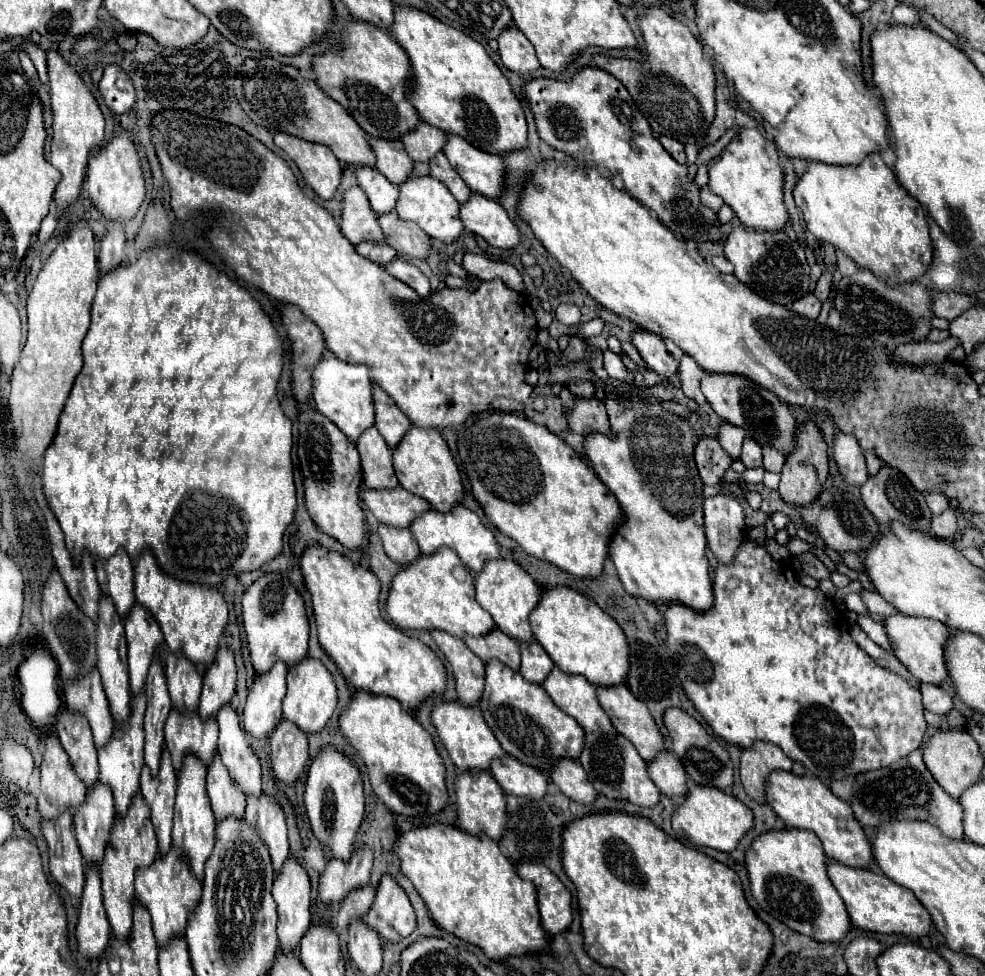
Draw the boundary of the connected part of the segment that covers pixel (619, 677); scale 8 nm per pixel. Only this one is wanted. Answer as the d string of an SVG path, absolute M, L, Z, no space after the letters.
M566 586L542 590L530 614L530 626L534 638L566 674L580 674L592 684L624 684L624 672L628 672L626 636L616 620L602 612L588 596Z

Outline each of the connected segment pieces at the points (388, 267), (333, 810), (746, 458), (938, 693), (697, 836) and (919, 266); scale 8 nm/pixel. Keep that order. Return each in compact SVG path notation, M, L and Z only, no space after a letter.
M394 258L392 262L384 264L384 270L388 274L392 274L394 278L398 278L400 282L408 284L412 290L418 292L418 296L426 298L430 294L430 286L428 286L428 278L410 262L406 260L400 260L400 258Z
M326 746L310 764L304 804L316 840L328 848L332 858L350 862L356 846L356 834L364 818L364 790L358 768L336 748Z
M752 436L744 438L740 460L744 462L746 468L760 468L762 466L762 448L760 448L760 444Z
M920 684L920 692L922 692L924 710L930 710L930 712L940 714L940 716L944 716L952 710L952 698L940 686Z
M692 784L680 806L676 806L672 812L672 828L696 846L710 846L722 852L730 852L736 848L738 840L752 828L752 812L732 794L726 794L718 788Z
M878 152L868 154L858 166L806 162L806 170L794 186L794 200L804 214L806 228L818 240L836 246L858 266L884 276L888 282L914 282L932 266L926 210L898 184Z

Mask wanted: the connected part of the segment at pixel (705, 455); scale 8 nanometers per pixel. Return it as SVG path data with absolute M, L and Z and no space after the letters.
M700 438L694 458L704 486L720 486L724 472L732 464L730 456L724 452L716 438Z

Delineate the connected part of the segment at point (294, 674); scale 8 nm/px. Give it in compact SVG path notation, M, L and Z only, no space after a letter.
M304 658L300 664L292 666L288 670L288 692L282 702L282 718L286 722L296 724L304 734L320 734L330 720L334 708L336 708L338 696L336 696L336 684L332 680L332 674L326 670L326 666L320 660Z

